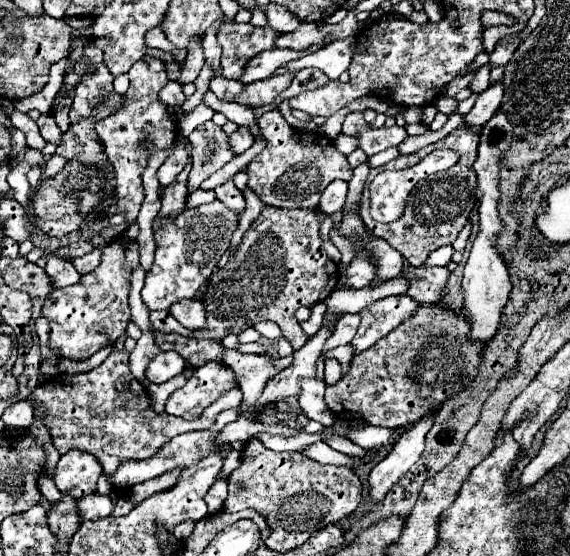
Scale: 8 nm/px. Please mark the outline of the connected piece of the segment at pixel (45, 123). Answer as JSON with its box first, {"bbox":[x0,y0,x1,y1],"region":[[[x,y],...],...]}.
{"bbox":[37,113,61,145],"region":[[[45,113],[45,115],[41,115],[39,117],[39,121],[37,121],[37,125],[39,125],[39,131],[41,131],[41,135],[43,135],[43,139],[45,141],[49,141],[49,143],[55,143],[55,145],[59,145],[61,143],[61,129],[55,125],[57,121],[53,119],[53,115],[49,115],[49,113]]]}

